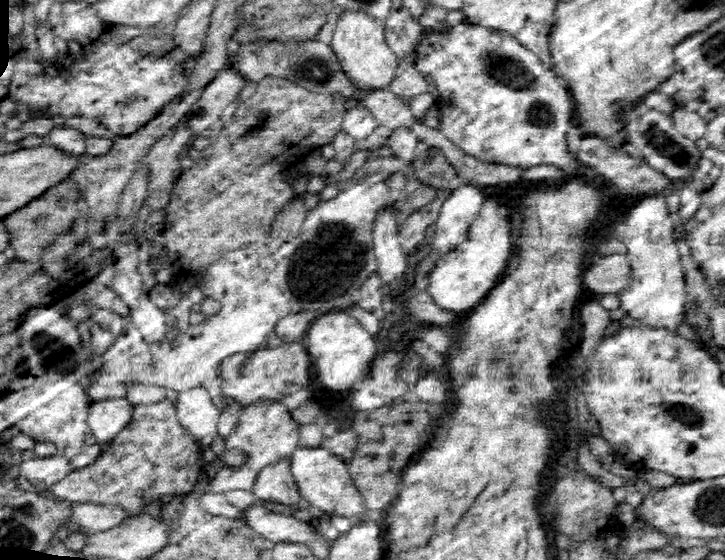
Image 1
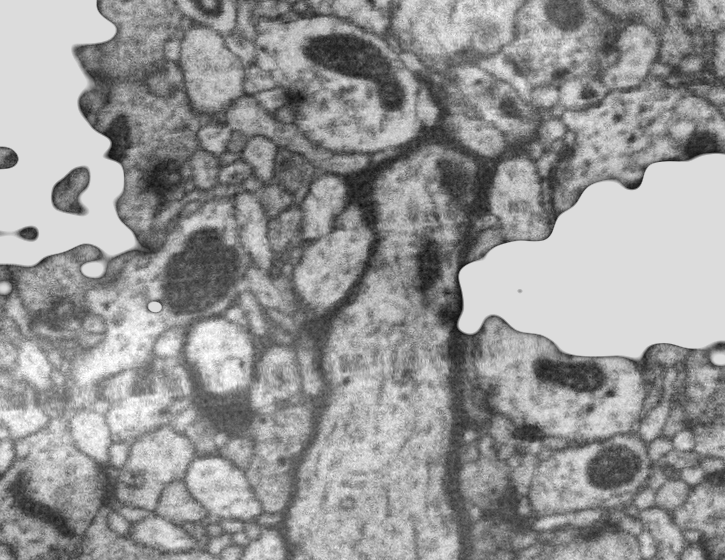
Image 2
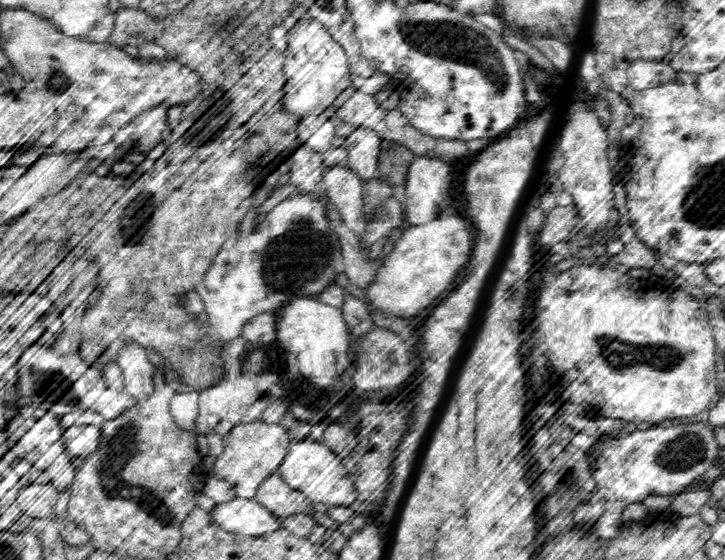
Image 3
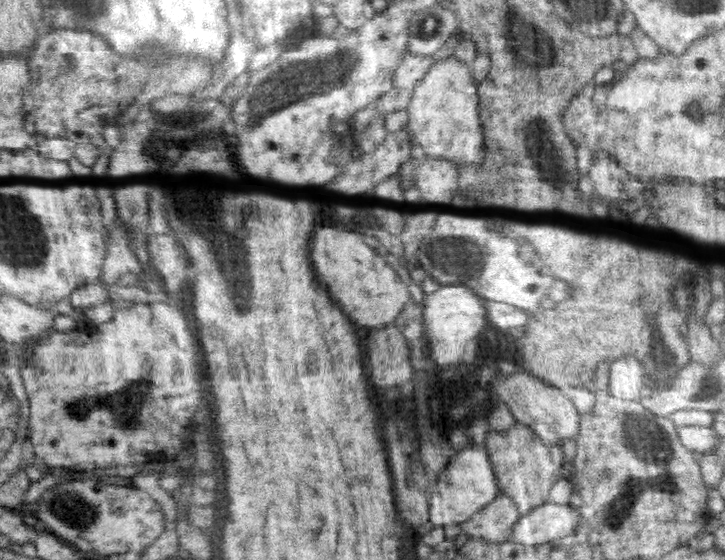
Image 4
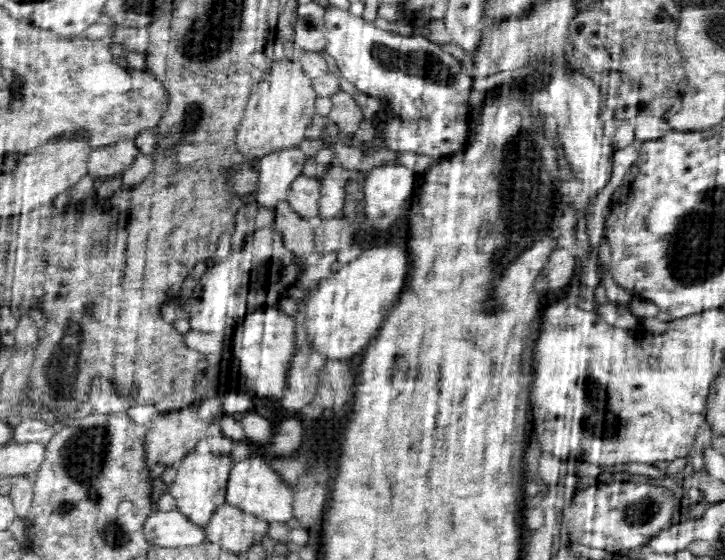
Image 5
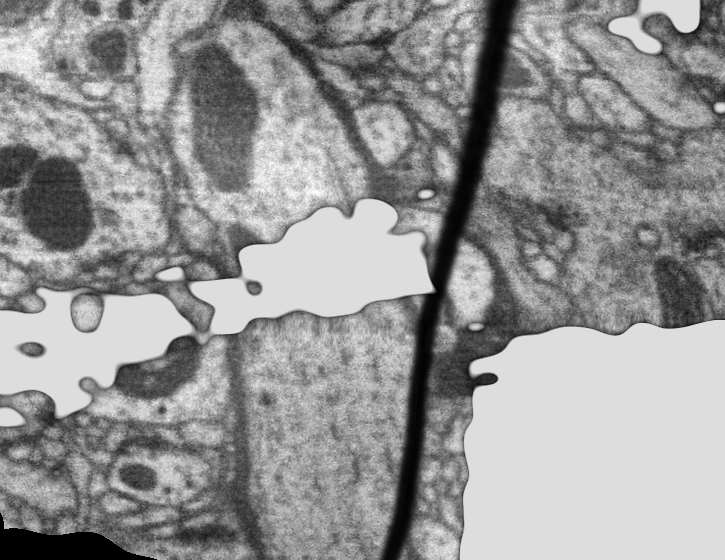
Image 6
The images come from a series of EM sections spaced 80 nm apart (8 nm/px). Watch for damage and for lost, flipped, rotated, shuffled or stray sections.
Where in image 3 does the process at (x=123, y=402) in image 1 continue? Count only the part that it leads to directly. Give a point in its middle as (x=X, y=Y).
(x=82, y=441)

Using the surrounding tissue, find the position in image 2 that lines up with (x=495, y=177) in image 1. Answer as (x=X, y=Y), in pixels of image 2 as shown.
(x=356, y=166)

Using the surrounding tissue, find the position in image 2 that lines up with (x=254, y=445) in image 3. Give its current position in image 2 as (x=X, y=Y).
(x=158, y=460)

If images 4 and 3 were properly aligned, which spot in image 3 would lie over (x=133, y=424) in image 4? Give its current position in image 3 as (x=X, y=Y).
(x=612, y=377)

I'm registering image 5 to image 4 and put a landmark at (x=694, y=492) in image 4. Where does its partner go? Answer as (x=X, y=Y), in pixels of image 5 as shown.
(x=39, y=512)

